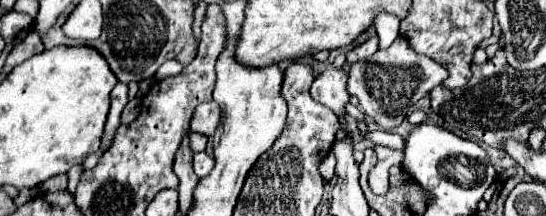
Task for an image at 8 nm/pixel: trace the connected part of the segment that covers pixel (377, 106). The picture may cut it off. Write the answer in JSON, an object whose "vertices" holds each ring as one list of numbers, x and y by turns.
{"vertices":[[396,37,396,41,388,49,378,49,372,57,350,67,346,91,358,97,362,111,388,131,404,121,410,105,430,93,446,77,448,71,442,65,426,55,416,53,410,43,406,43,406,37]]}

